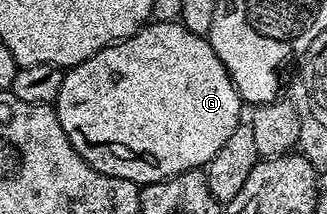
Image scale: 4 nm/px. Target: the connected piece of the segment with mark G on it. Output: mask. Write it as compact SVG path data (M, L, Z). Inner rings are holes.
M151 21L141 27L132 37L108 45L104 49L100 49L100 53L88 57L88 61L69 68L62 77L60 93L56 100L56 110L60 125L72 145L72 149L76 149L76 153L80 153L80 157L84 157L84 161L88 161L88 165L92 165L92 169L96 169L108 177L120 177L124 181L145 185L171 179L185 171L205 168L206 164L212 161L212 157L216 157L216 153L220 153L224 141L228 141L228 137L232 137L234 130L243 122L244 104L238 95L232 77L224 69L220 57L216 57L209 38L192 33L180 21Z

